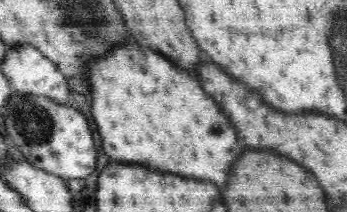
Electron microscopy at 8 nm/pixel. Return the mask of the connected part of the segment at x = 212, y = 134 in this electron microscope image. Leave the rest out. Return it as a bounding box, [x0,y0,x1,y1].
[88,39,243,188]

